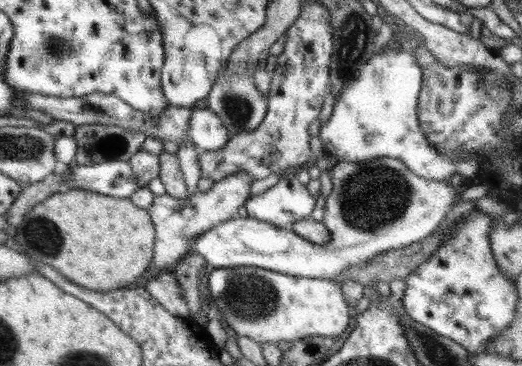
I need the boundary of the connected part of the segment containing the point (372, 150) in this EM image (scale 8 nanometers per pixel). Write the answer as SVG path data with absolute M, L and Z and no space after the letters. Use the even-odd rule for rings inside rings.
M384 48L374 53L342 90L333 107L333 114L314 133L331 156L341 161L363 162L389 157L400 160L409 172L427 180L448 181L455 174L474 180L481 162L477 156L453 162L441 156L421 132L417 120L418 97L423 70L411 53L398 48Z

